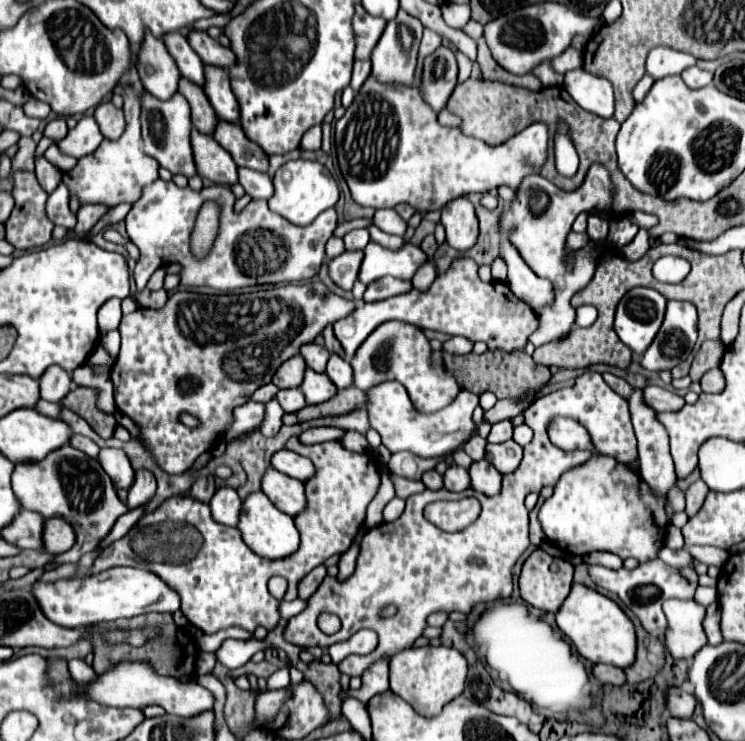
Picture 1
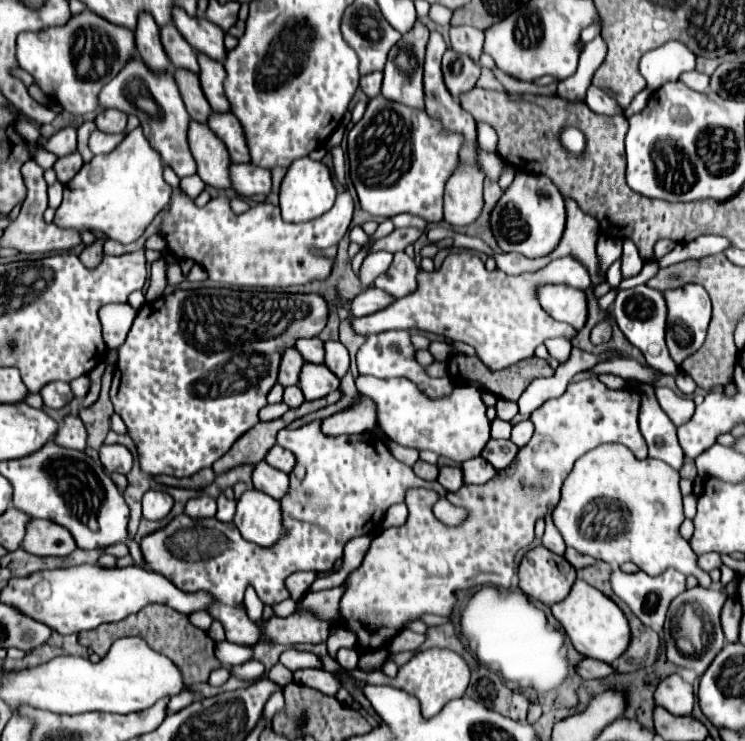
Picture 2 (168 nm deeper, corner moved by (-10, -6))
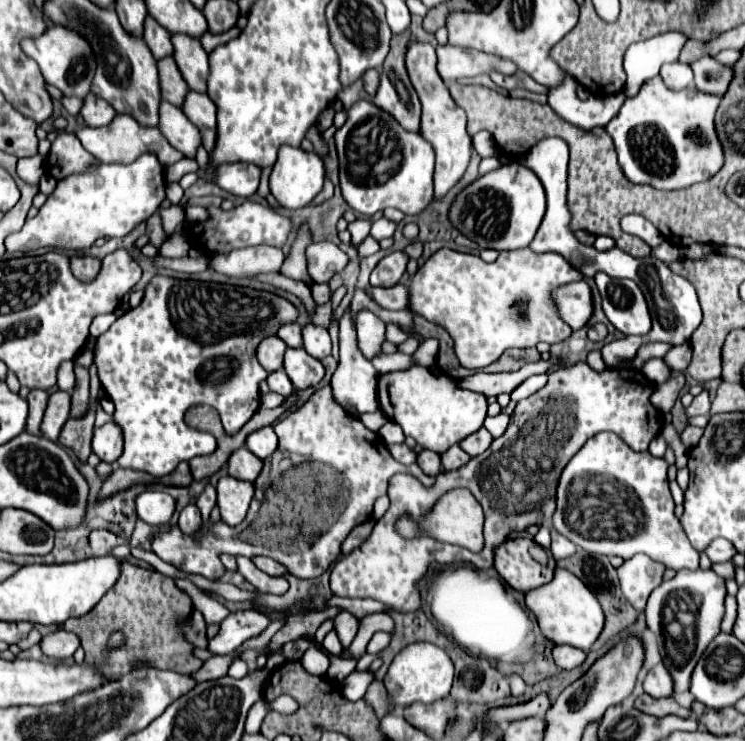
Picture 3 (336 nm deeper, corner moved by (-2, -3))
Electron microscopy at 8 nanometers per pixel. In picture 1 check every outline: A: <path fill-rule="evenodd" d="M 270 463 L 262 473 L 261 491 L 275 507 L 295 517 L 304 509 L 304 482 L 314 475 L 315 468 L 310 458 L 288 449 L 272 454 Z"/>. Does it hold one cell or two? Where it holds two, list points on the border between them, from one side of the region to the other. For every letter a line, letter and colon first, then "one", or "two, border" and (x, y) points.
A: two, border (271, 467), (287, 475), (303, 482)

